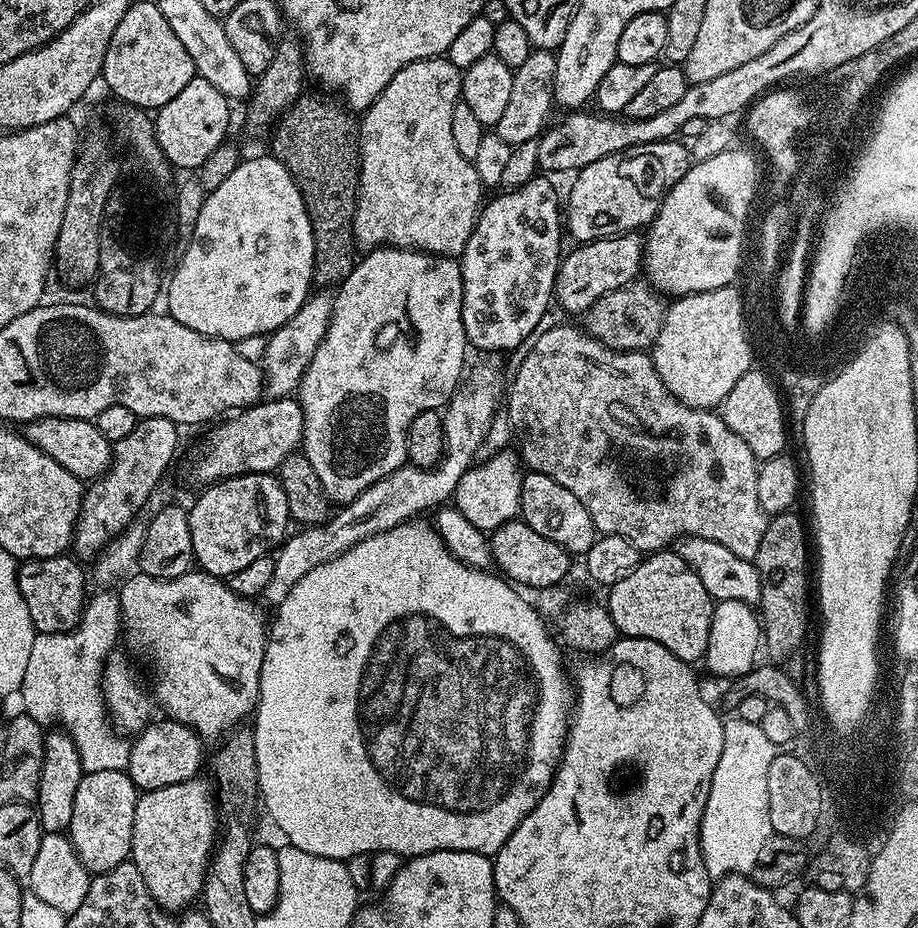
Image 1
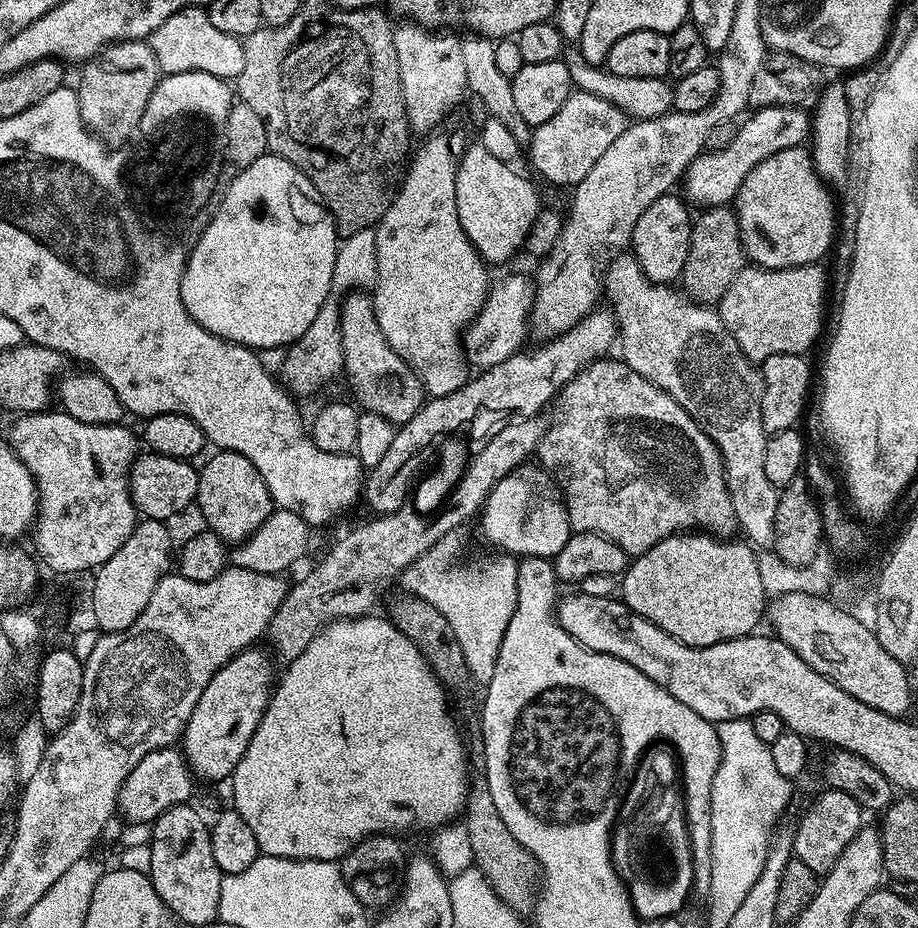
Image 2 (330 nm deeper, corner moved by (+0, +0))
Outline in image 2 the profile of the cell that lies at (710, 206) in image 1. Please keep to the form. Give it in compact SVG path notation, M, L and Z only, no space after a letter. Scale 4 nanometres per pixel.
M807 147L784 148L758 162L734 201L747 259L762 268L799 268L823 261L838 236L838 204L827 190Z

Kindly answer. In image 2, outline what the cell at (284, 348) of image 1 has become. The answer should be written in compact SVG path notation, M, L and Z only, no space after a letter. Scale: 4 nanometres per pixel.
M367 228L358 230L358 234L350 234L339 241L336 249L336 261L334 262L334 278L332 279L332 291L324 299L324 304L318 310L314 322L306 330L306 334L301 336L298 346L287 349L288 357L284 363L282 371L282 384L293 397L312 396L332 375L338 373L344 367L344 351L342 350L342 330L340 329L340 306L342 297L353 290L364 290L376 282L376 230Z

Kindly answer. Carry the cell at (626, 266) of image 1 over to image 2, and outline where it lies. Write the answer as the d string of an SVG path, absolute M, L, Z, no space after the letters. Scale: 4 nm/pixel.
M659 196L657 200L650 202L642 218L638 218L630 241L631 255L640 263L644 275L651 283L661 286L671 285L671 280L679 281L683 277L686 258L690 254L694 216L693 213L688 213L689 205L677 196Z

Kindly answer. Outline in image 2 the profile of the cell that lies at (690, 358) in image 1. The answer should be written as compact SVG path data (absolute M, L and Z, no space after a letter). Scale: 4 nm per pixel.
M819 263L806 264L799 268L762 268L759 266L746 266L738 274L738 278L734 278L734 282L730 282L730 286L726 290L726 294L721 296L718 301L718 311L721 317L724 319L724 325L730 330L730 334L734 334L734 338L738 342L738 346L743 352L748 355L749 361L763 362L766 358L770 358L770 354L794 354L799 352L801 354L807 353L807 348L811 346L816 340L816 335L819 334L820 328L822 332L822 322L820 326L820 315L825 315L826 306L824 310L824 291L829 291L830 288L830 276L820 269Z

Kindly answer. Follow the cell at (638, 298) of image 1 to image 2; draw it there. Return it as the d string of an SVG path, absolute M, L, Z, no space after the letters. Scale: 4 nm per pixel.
M721 206L701 211L692 226L690 254L686 258L682 277L683 291L700 302L716 302L726 294L730 282L746 267L744 241L740 234L740 222L731 207Z

